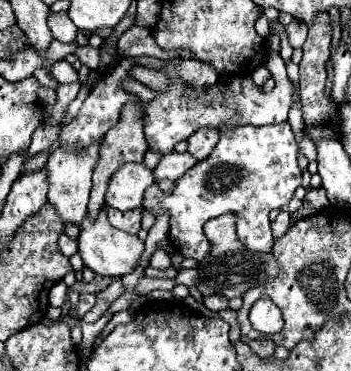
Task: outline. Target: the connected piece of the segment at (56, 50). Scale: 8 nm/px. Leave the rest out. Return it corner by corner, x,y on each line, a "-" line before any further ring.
53,40
53,44
51,44
49,50
47,50
47,64
53,64
53,62
57,62
57,60
63,60
63,58
65,58
67,54
71,54
75,48
77,48
75,42
63,44
63,42

